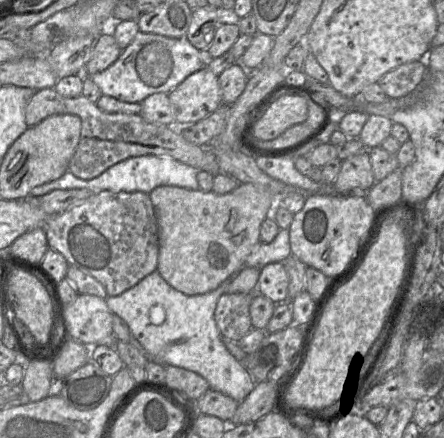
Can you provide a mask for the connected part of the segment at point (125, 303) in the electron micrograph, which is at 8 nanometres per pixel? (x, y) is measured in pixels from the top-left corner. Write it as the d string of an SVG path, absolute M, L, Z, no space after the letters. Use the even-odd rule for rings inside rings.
M155 270L120 295L107 296L105 302L113 314L127 323L133 337L150 358L162 365L191 370L204 377L211 389L241 402L256 384L246 367L226 348L214 318L218 299L226 293L232 278L229 277L210 292L186 295L173 288Z

